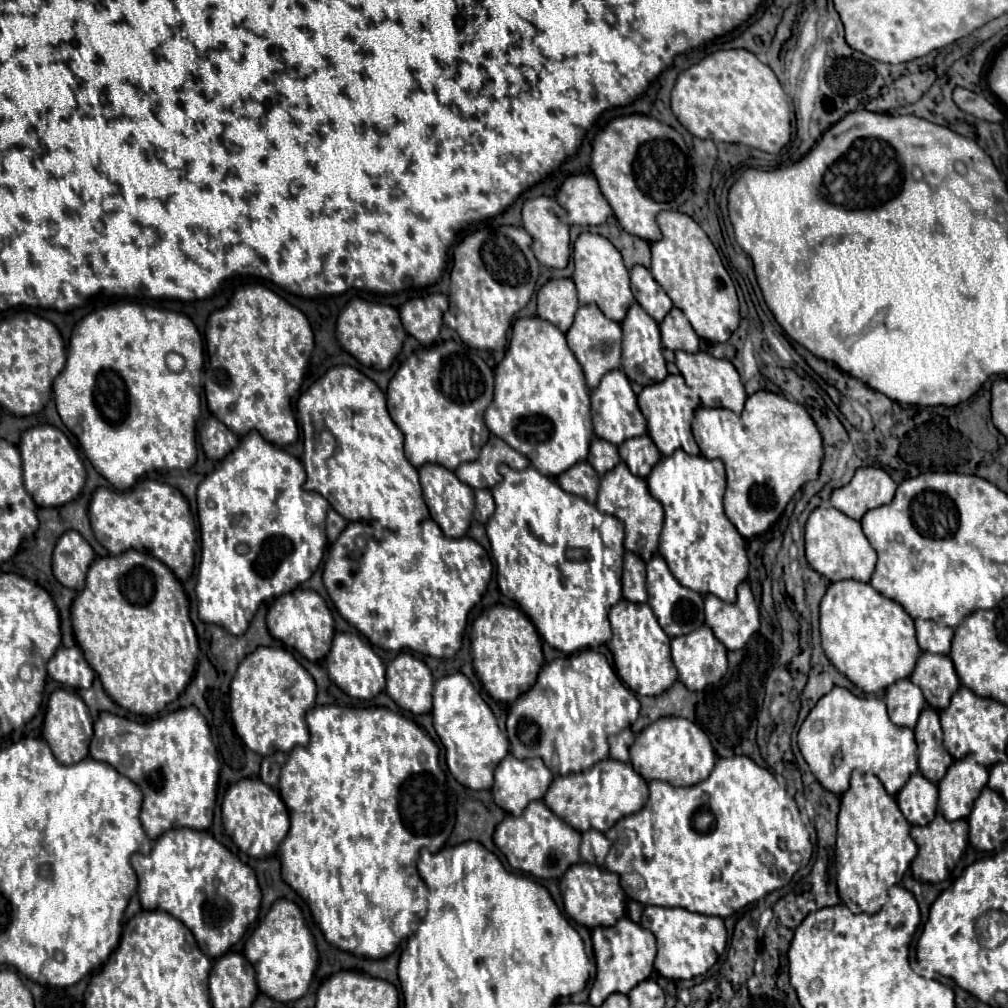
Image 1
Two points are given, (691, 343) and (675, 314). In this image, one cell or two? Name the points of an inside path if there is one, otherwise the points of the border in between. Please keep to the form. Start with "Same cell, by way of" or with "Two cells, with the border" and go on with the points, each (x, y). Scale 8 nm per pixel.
Same cell, by way of (685, 328)

